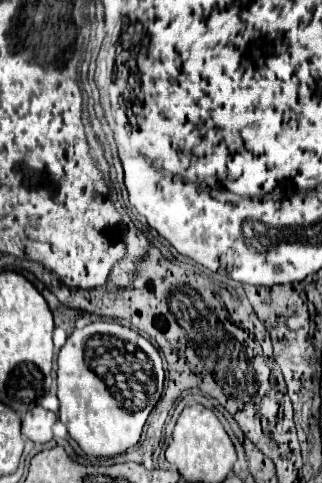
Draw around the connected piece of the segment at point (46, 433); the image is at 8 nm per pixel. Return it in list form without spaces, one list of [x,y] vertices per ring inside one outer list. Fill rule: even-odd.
[[[36,406],[28,410],[22,418],[22,434],[36,444],[46,444],[52,440],[52,426],[56,422],[56,414]]]

